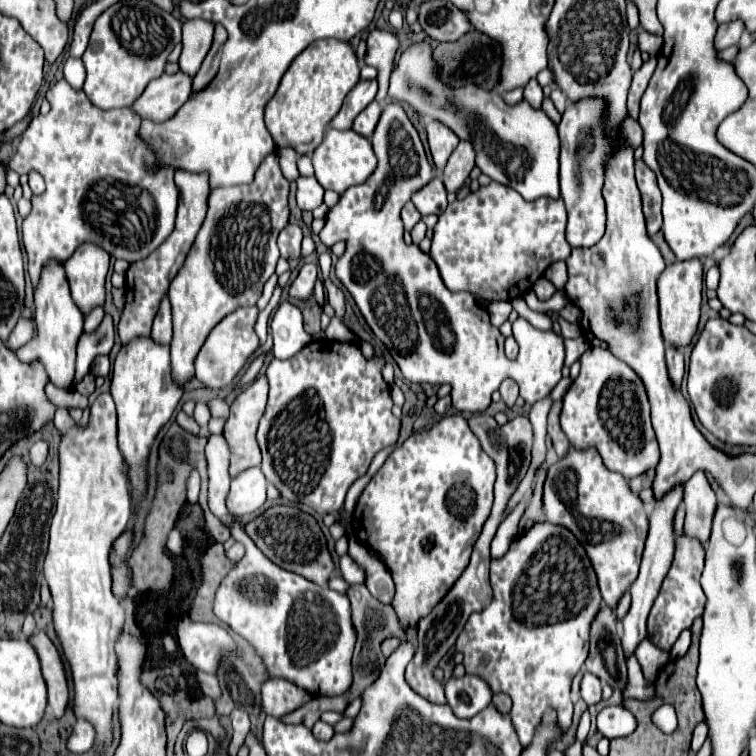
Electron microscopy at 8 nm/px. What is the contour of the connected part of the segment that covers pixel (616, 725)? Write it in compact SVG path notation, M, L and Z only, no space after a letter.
M622 706L602 708L596 718L596 724L598 724L598 732L610 740L628 736L636 730L636 718L632 716L632 712L624 710Z

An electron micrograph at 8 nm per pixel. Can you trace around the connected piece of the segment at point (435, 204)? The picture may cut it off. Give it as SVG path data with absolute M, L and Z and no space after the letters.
M432 178L424 188L412 194L414 206L420 210L420 214L436 214L440 216L448 202L446 202L446 190L440 178Z

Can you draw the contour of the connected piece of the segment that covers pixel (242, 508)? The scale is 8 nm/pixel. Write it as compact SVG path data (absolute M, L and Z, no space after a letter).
M248 468L246 472L238 474L232 480L226 506L228 512L234 516L244 516L260 510L266 502L266 488L268 480L264 478L260 468Z

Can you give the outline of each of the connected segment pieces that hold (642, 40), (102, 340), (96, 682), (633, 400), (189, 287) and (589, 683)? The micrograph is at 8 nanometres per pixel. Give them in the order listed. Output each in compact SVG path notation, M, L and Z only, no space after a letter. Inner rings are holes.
M644 30L638 32L638 46L642 52L655 56L660 51L662 44L662 36L653 35Z
M104 316L100 328L94 334L82 334L78 342L78 360L76 360L76 380L78 382L88 370L98 354L110 354L115 343L114 326L112 318Z
M51 382L45 387L48 399L56 407L53 423L62 432L62 440L58 446L60 454L60 492L58 506L50 526L50 546L44 560L44 578L50 586L54 600L54 626L56 634L62 642L64 656L72 668L74 682L74 714L78 718L92 720L96 728L96 742L108 744L112 740L112 706L118 700L118 680L116 680L116 654L114 642L124 624L124 610L120 602L110 592L110 564L108 552L116 536L120 536L130 518L130 496L128 496L128 478L124 474L124 458L120 456L116 442L116 406L110 394L100 394L90 408L90 424L80 428L71 418L68 408L73 406L84 409L88 406L88 398L76 391L56 388Z
M592 346L580 358L580 376L570 384L564 396L564 408L560 414L560 426L568 440L576 446L596 446L606 468L620 472L626 480L632 480L660 462L660 450L656 434L650 424L650 406L644 392L644 384L608 348Z
M276 154L260 164L252 184L216 188L210 192L206 220L192 244L184 268L168 290L174 324L170 356L172 380L176 386L184 388L186 382L194 378L194 360L210 330L232 310L254 306L262 296L262 286L274 274L278 262L276 238L288 224L288 214L288 180L280 172ZM242 202L262 210L240 210Z
M585 673L580 684L581 697L588 704L598 704L602 700L602 685L600 680L591 673Z

